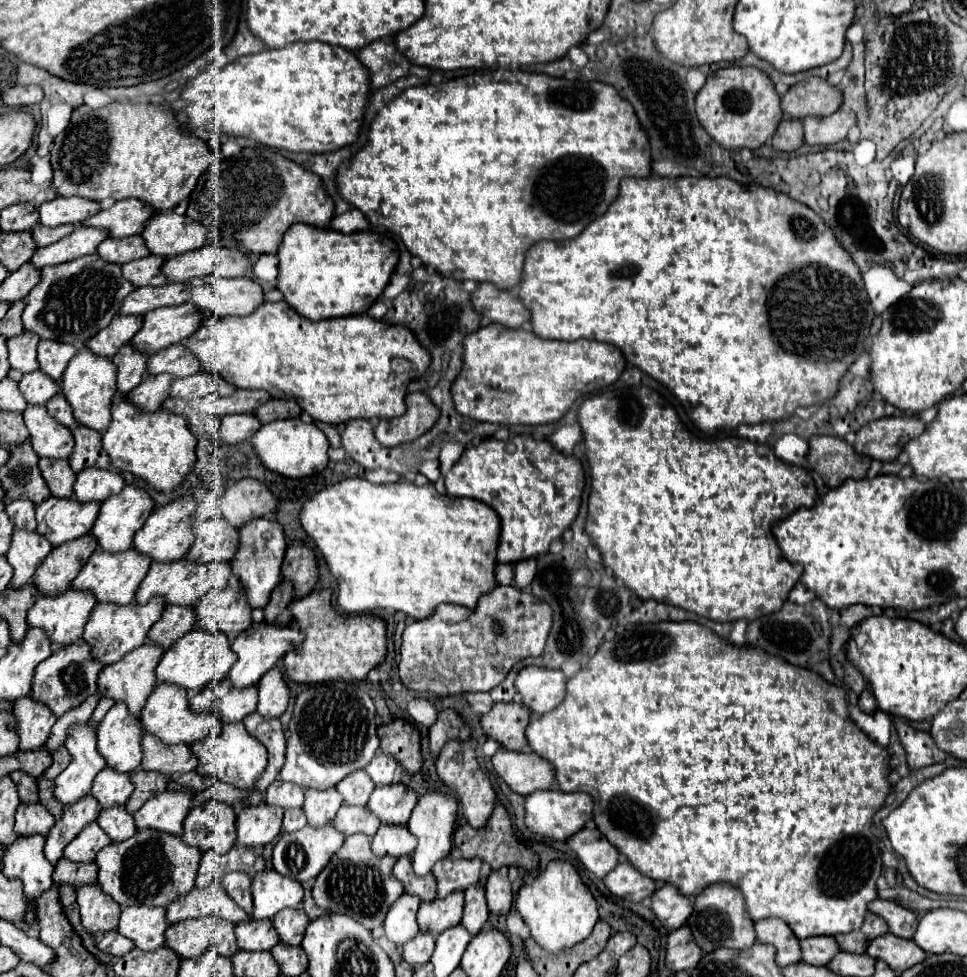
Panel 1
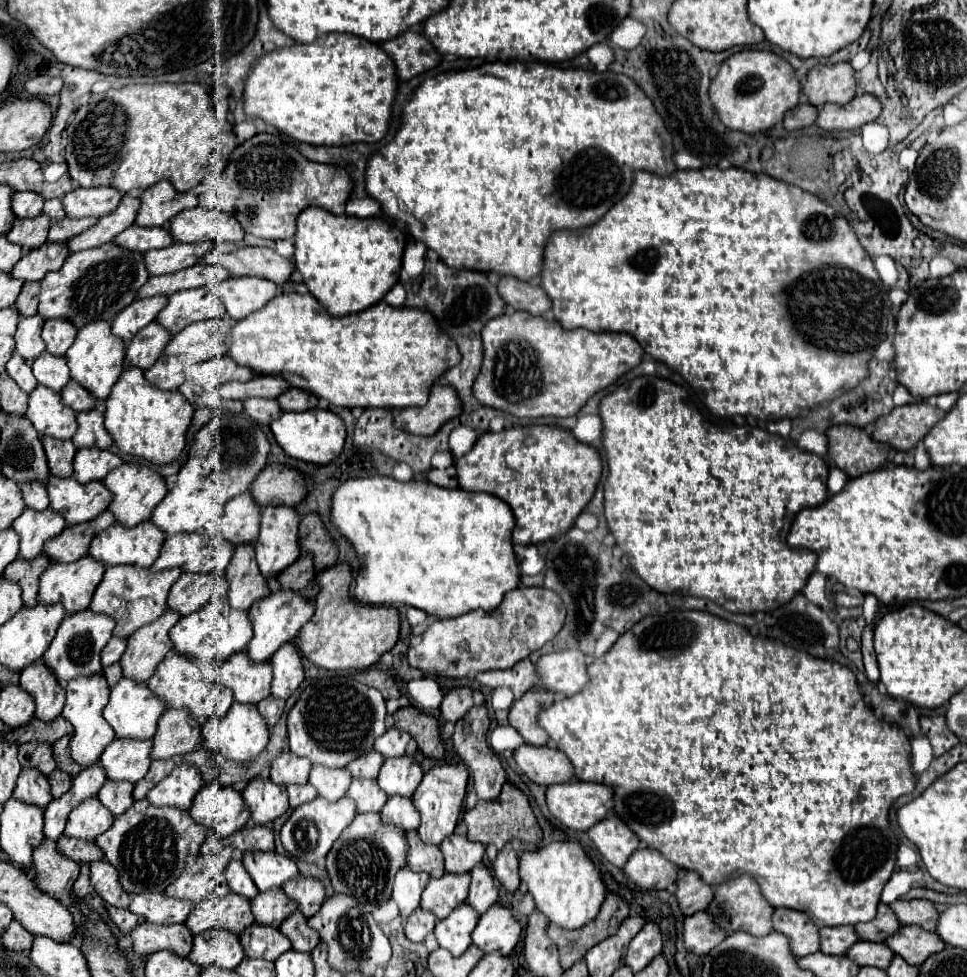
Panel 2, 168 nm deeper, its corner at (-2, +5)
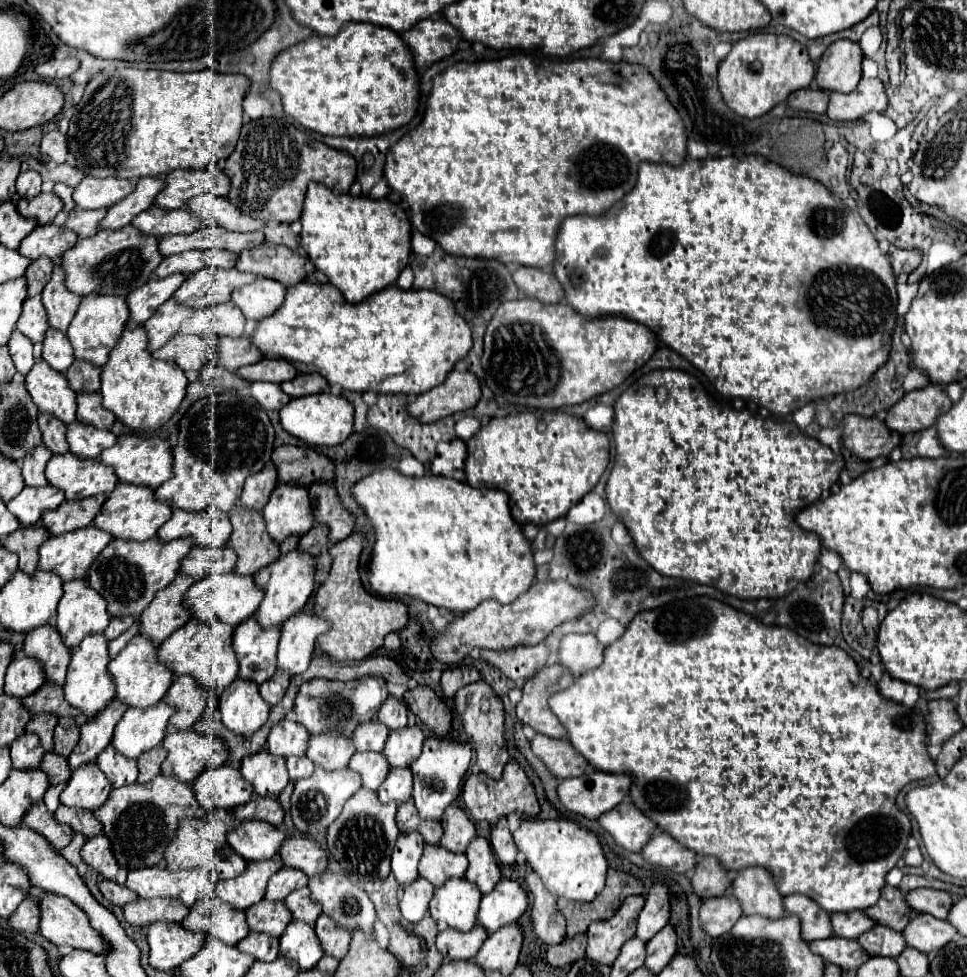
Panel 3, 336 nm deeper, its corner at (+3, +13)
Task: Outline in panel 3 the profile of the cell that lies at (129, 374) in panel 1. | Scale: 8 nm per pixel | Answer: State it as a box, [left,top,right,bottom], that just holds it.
[144,299,196,351]

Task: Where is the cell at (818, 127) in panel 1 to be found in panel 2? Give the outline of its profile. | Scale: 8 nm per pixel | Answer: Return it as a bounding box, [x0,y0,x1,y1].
[815,95,881,131]

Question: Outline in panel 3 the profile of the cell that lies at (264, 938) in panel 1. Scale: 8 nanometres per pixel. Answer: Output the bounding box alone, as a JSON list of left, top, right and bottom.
[264,867,308,901]

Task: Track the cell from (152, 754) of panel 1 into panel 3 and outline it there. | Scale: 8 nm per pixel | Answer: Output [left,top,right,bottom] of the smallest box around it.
[166,675,214,731]

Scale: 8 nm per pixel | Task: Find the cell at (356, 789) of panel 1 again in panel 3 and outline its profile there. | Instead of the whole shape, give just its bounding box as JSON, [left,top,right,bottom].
[352,719,388,751]

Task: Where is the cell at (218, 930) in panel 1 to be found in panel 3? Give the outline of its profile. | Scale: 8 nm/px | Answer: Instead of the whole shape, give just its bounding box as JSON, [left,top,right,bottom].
[214,855,284,909]

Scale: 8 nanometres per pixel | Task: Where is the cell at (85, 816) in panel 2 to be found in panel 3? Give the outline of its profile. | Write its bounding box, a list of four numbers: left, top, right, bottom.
[60,761,112,811]

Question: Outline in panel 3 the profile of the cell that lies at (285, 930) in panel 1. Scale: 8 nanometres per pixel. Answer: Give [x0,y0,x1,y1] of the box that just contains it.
[280,837,328,877]

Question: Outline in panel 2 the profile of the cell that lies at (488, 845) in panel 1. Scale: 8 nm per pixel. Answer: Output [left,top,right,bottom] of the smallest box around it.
[463,783,541,851]

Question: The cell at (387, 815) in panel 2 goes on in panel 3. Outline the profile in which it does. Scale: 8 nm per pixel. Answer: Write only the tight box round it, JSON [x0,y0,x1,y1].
[378,767,412,803]

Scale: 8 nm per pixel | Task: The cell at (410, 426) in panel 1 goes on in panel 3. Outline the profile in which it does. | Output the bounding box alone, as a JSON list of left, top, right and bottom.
[408,371,480,423]

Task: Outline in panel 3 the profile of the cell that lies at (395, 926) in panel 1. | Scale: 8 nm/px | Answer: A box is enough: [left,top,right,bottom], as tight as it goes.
[392,831,424,885]

